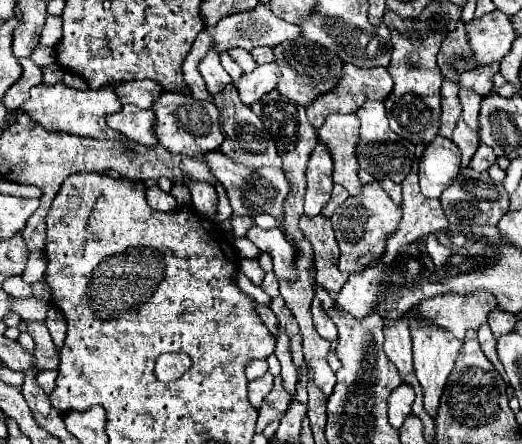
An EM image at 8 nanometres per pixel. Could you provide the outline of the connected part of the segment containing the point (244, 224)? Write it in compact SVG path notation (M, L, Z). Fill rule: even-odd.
M232 217L232 229L234 229L236 237L246 237L248 227L252 227L252 225L254 225L252 217Z

